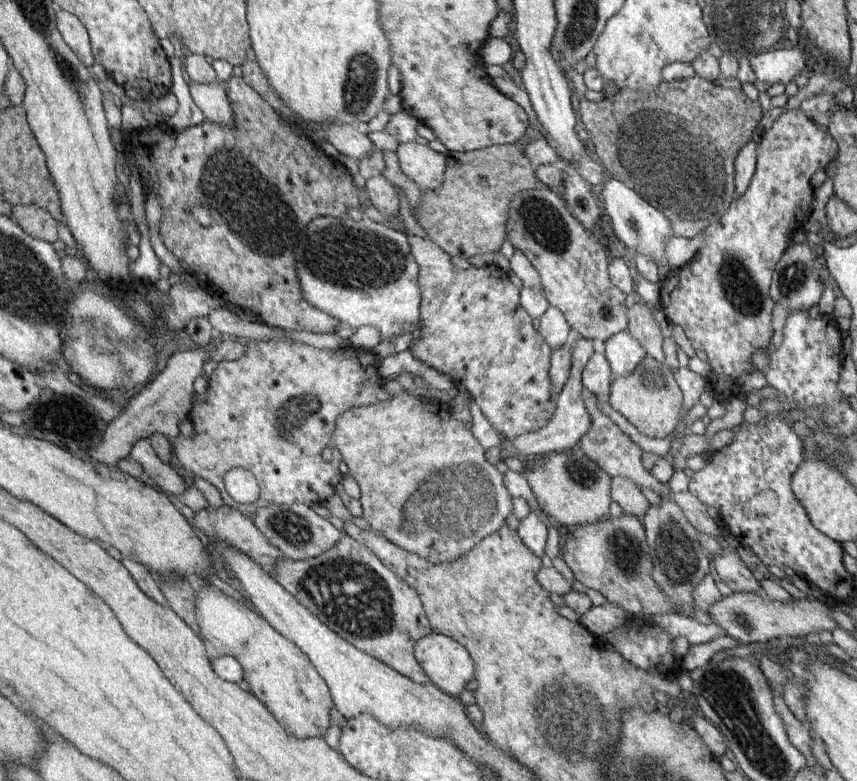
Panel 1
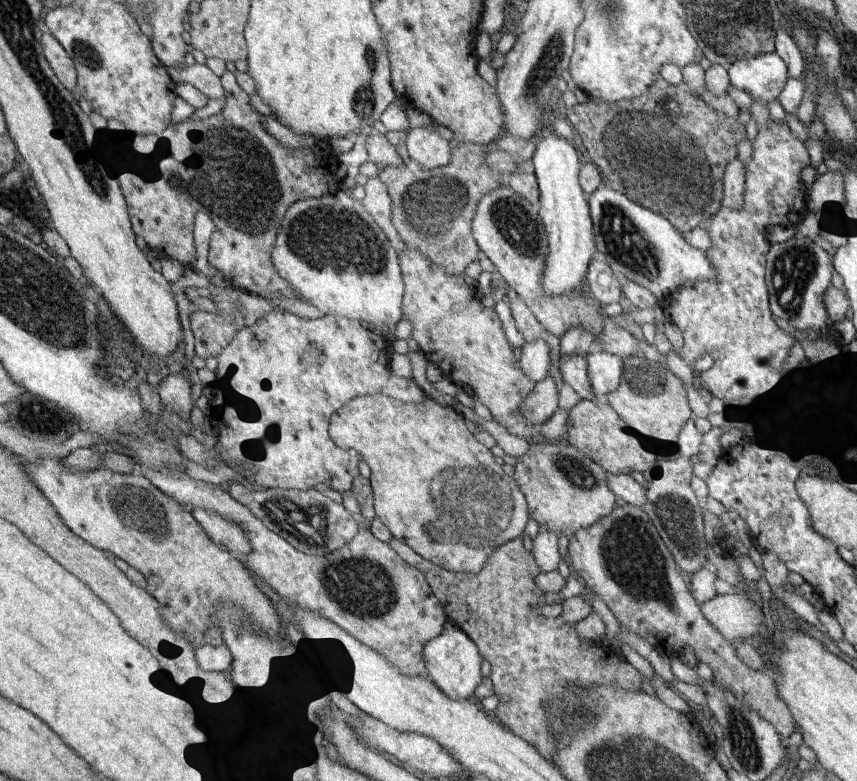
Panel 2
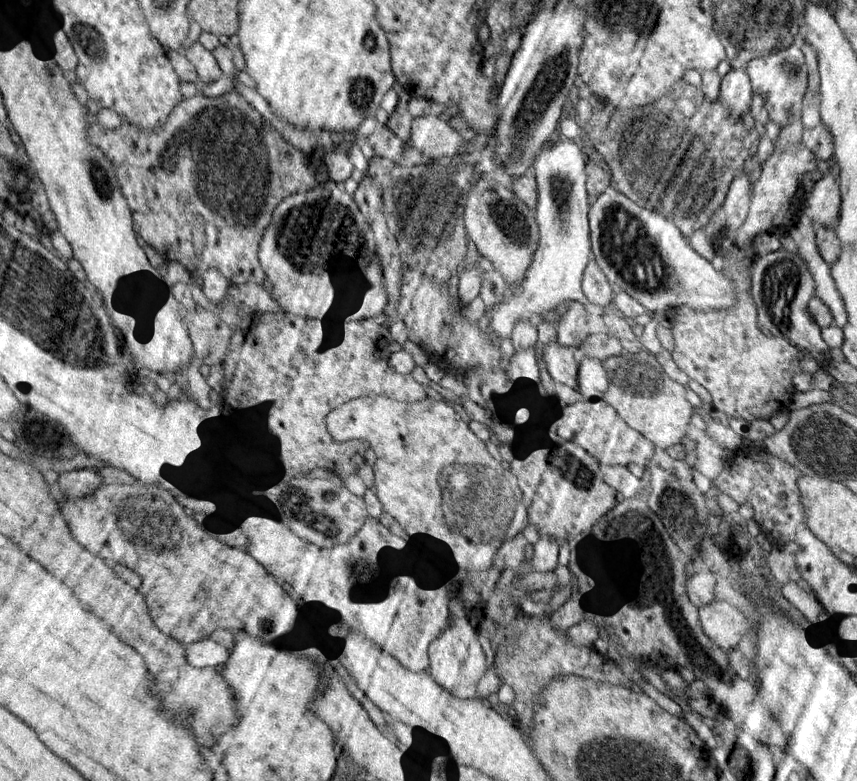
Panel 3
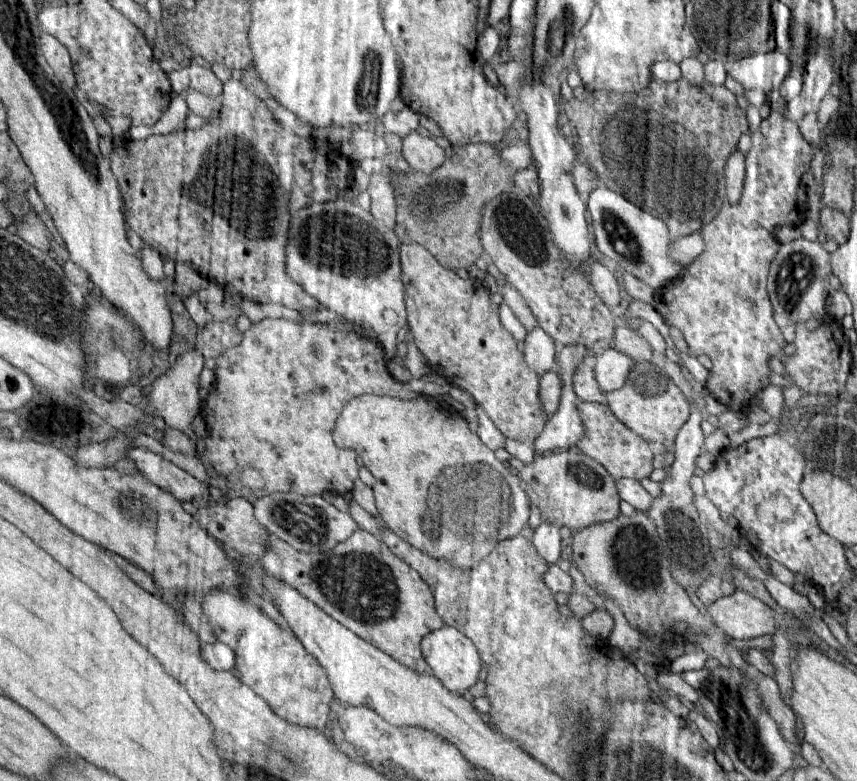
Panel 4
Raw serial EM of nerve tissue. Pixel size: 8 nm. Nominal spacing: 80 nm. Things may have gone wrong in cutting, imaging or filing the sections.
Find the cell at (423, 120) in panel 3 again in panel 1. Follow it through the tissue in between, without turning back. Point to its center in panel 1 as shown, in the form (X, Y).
(422, 163)

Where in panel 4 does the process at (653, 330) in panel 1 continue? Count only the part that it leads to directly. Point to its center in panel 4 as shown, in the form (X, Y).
(627, 340)

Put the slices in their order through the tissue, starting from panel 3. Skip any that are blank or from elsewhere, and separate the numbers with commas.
3, 2, 4, 1

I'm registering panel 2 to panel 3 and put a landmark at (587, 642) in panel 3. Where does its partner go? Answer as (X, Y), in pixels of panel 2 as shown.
(590, 641)

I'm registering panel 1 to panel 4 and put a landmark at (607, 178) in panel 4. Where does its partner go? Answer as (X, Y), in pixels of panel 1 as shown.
(623, 174)

